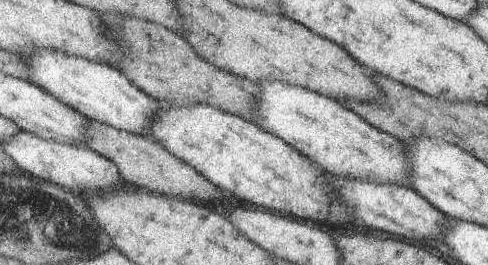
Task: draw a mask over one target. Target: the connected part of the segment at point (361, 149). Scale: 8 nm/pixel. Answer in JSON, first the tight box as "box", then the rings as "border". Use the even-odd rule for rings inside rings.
{"box":[256,80,413,186],"border":[[[263,80],[260,84],[262,98],[256,123],[270,134],[283,138],[288,144],[292,144],[322,170],[340,178],[368,180],[368,182],[392,184],[392,186],[412,186],[408,181],[412,176],[413,167],[410,156],[408,156],[407,144],[398,136],[392,135],[389,131],[380,130],[336,99],[318,94],[313,90],[273,80]]]}

